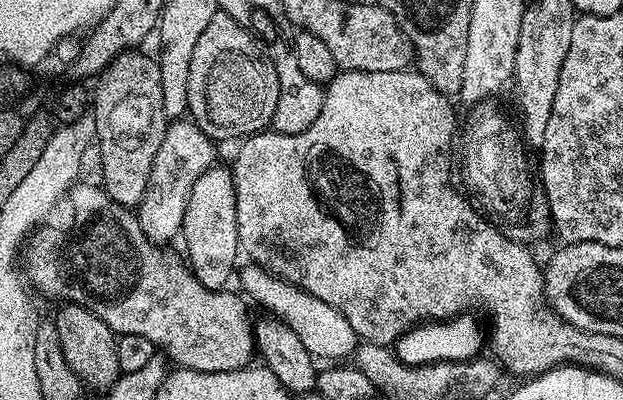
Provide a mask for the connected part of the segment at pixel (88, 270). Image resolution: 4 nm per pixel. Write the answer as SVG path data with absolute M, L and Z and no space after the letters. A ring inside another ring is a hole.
M76 183L67 192L57 213L59 221L52 220L44 224L34 234L35 246L31 254L25 257L25 265L27 261L31 268L30 284L35 284L47 297L63 297L59 299L93 310L116 335L145 335L145 339L152 341L156 347L163 348L164 345L168 353L166 356L172 362L175 360L176 366L206 373L250 366L251 356L254 358L257 350L253 317L247 314L246 303L230 291L211 290L203 286L187 267L183 267L179 281L175 281L174 267L163 258L164 250L145 235L138 216L128 206L113 201L107 190L98 184L83 184ZM75 228L87 229L87 233L80 235L75 245L75 254L70 257L63 253L63 244L67 241L66 233L73 232Z

